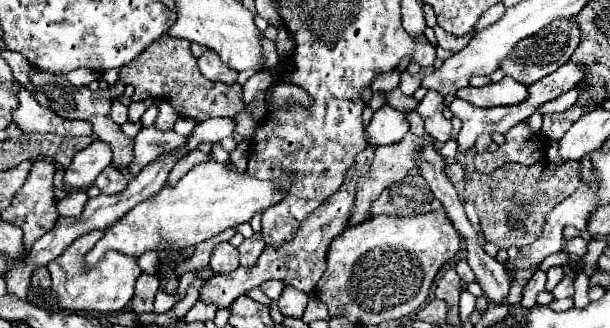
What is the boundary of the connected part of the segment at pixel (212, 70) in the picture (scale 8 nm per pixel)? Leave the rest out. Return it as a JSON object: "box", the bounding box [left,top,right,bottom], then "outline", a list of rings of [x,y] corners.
{"box":[198,50,238,84],"outline":[[[206,50],[200,58],[198,58],[198,68],[200,72],[208,78],[208,80],[220,80],[226,84],[234,84],[238,72],[230,70],[230,66],[226,66],[218,54],[214,54],[212,50]]]}

